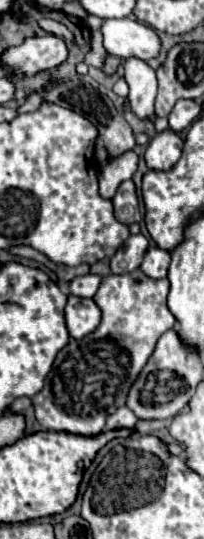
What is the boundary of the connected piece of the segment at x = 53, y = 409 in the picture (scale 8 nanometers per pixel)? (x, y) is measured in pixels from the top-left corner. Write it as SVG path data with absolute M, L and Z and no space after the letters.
M140 269L126 275L108 275L102 279L94 295L94 303L102 311L102 321L98 329L80 341L70 339L70 343L56 355L44 389L32 397L36 419L46 431L64 431L84 437L94 437L104 431L108 413L114 413L118 405L126 403L126 393L134 383L134 377L138 377L138 373L146 365L158 337L176 325L172 313L166 309L166 295L168 279L150 279Z

